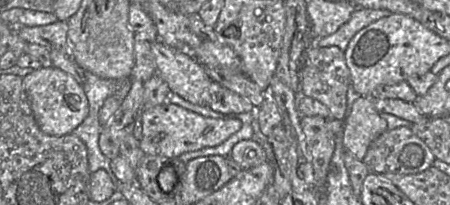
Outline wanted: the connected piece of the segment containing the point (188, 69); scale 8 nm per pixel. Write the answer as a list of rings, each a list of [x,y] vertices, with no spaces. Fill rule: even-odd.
[[[157,39],[153,45],[157,74],[168,84],[172,93],[197,105],[209,106],[210,86],[213,83],[207,70],[186,50],[169,47]]]

